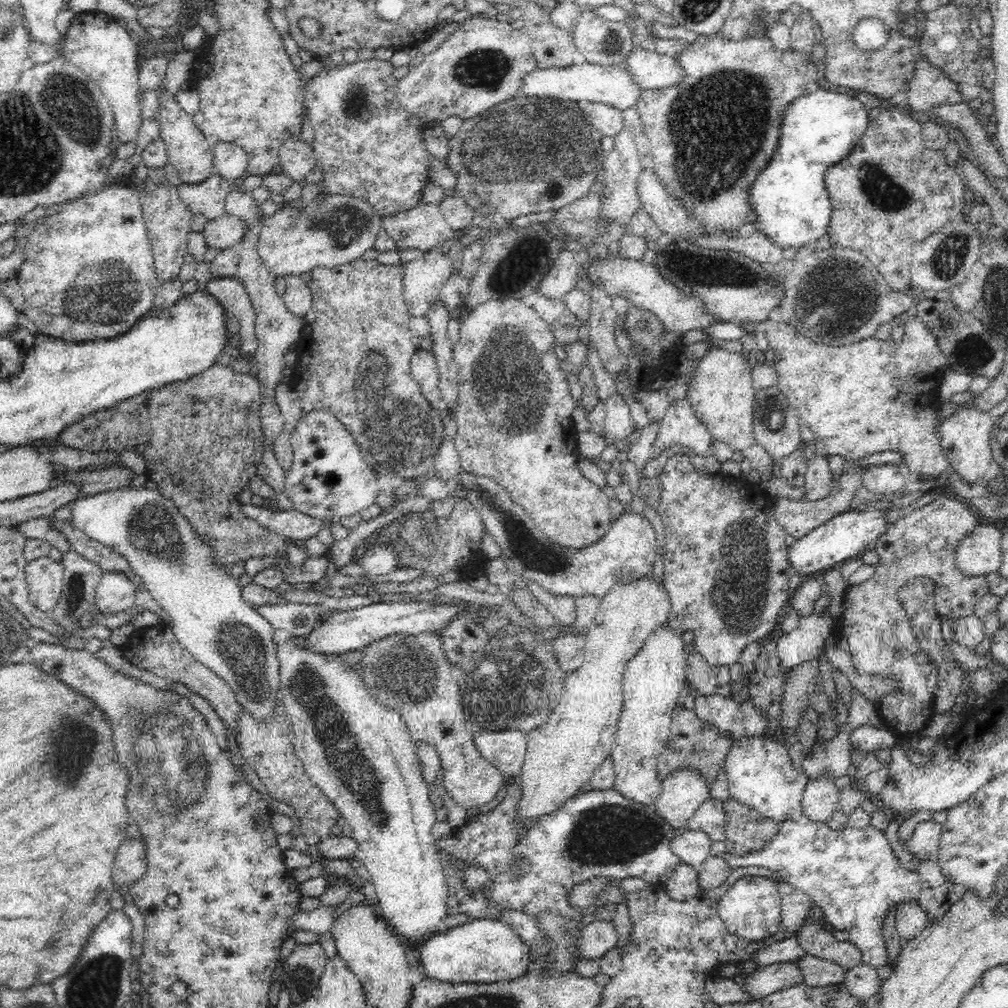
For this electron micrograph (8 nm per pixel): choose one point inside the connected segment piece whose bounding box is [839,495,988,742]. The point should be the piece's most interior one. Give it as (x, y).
(881, 641)

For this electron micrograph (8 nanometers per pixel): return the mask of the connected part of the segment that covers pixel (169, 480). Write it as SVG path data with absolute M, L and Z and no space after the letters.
M220 363L210 366L202 374L198 374L188 380L182 380L180 382L173 381L171 384L166 384L160 388L154 388L152 390L145 390L132 398L123 400L121 403L115 404L112 408L102 409L86 416L83 416L78 422L68 425L55 439L57 442L66 446L78 448L78 450L85 450L88 452L100 452L109 451L114 454L121 452L125 448L131 448L135 452L140 454L146 466L146 475L149 480L156 483L158 493L164 495L167 499L172 499L176 503L179 512L184 516L194 531L198 532L200 539L206 539L212 549L214 549L214 563L216 565L233 565L240 560L248 560L249 558L266 558L270 556L274 558L274 567L282 573L285 582L300 582L300 568L296 568L292 565L286 556L286 548L288 547L288 541L282 538L278 533L270 531L270 529L262 526L260 523L242 515L241 506L244 505L239 501L239 492L242 489L246 489L246 483L252 476L257 474L257 466L262 458L265 449L262 446L262 431L261 431L261 388L260 381L257 377L250 375L242 375L235 372L230 366L223 366Z

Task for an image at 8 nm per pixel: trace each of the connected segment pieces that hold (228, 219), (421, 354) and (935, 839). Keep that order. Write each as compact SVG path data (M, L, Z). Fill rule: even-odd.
M224 213L216 220L207 220L203 229L207 248L224 250L233 248L247 236L249 227L244 219Z
M418 349L411 358L412 377L419 383L422 396L436 408L441 402L439 391L439 373L434 355Z
M936 821L918 823L906 841L906 848L920 861L938 861L942 825Z

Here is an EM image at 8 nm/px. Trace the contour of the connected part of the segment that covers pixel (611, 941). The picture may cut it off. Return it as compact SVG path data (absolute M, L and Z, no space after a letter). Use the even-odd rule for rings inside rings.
M594 920L580 930L578 955L581 959L600 960L606 952L616 947L616 927L613 921Z

